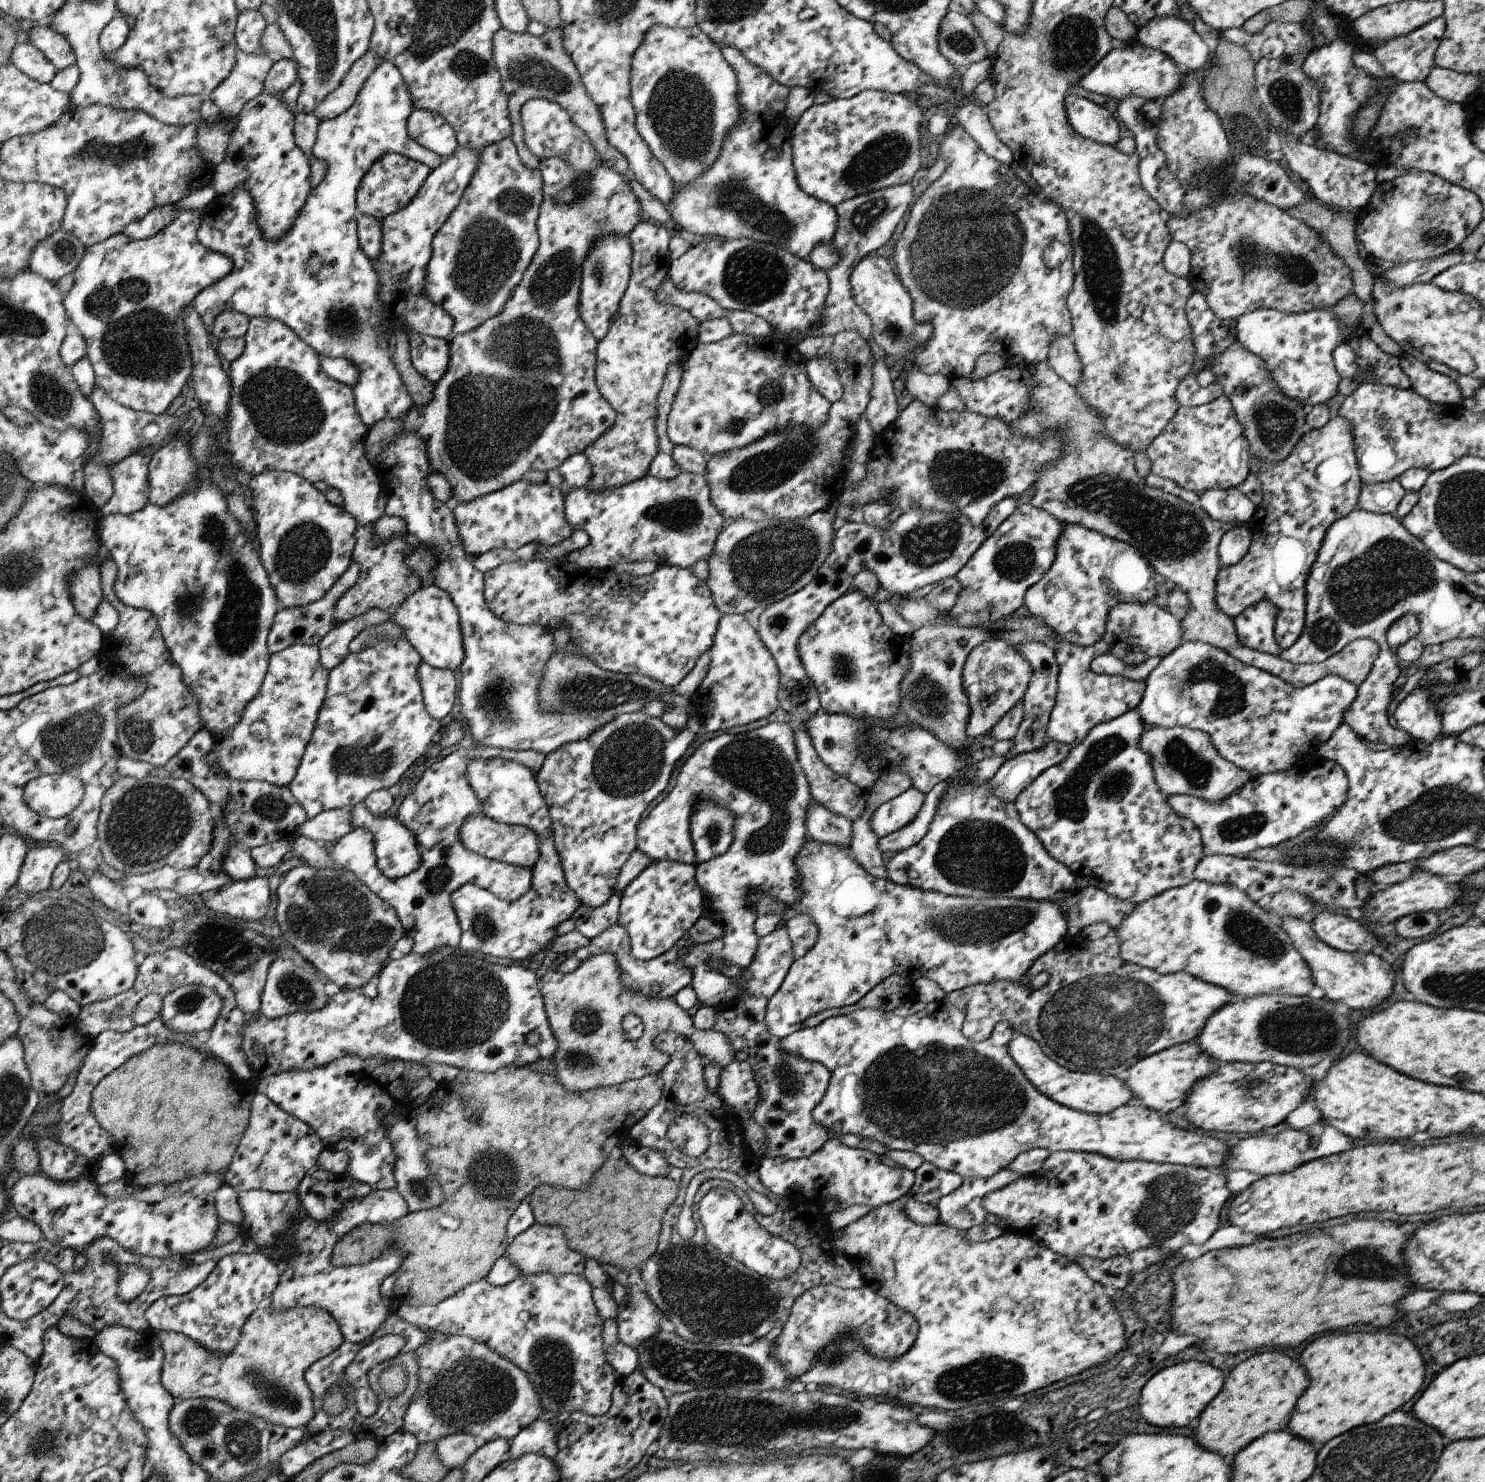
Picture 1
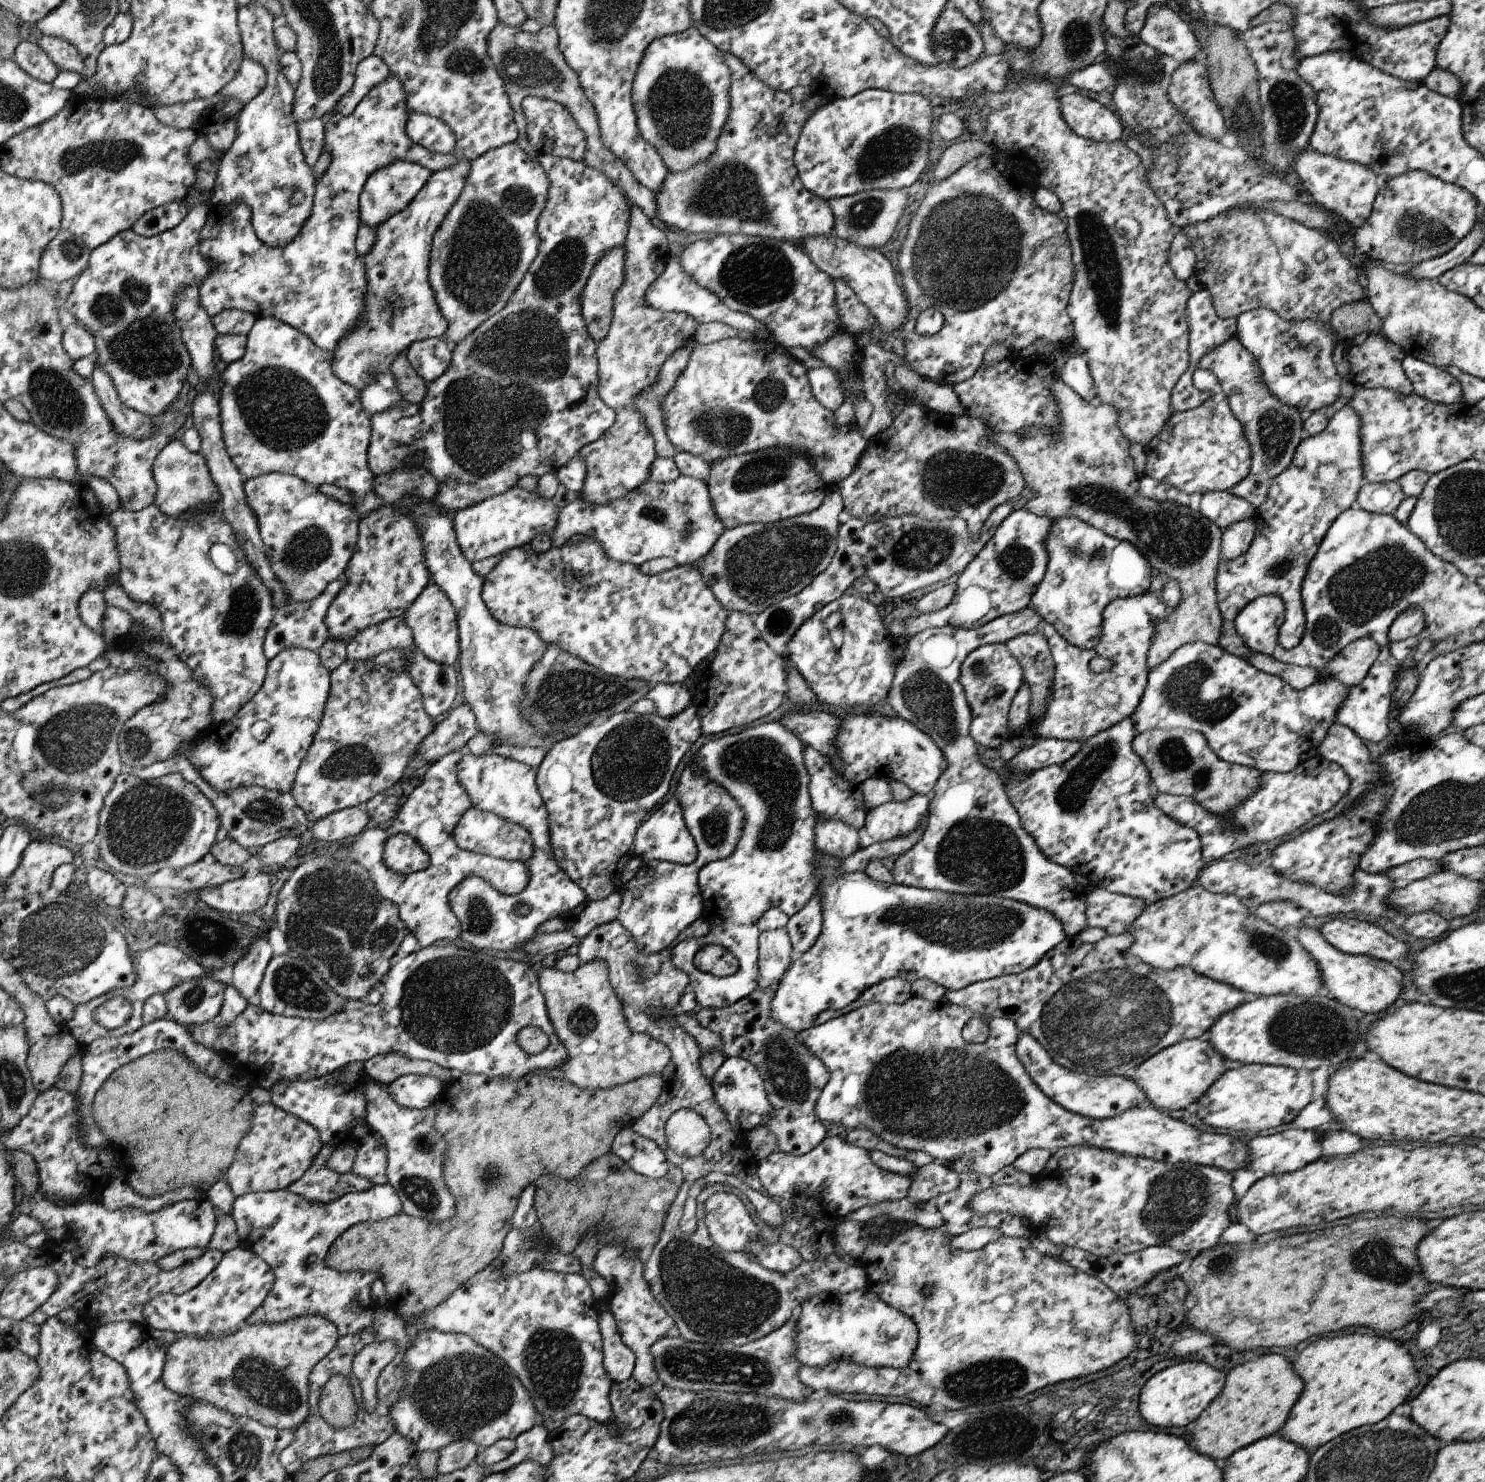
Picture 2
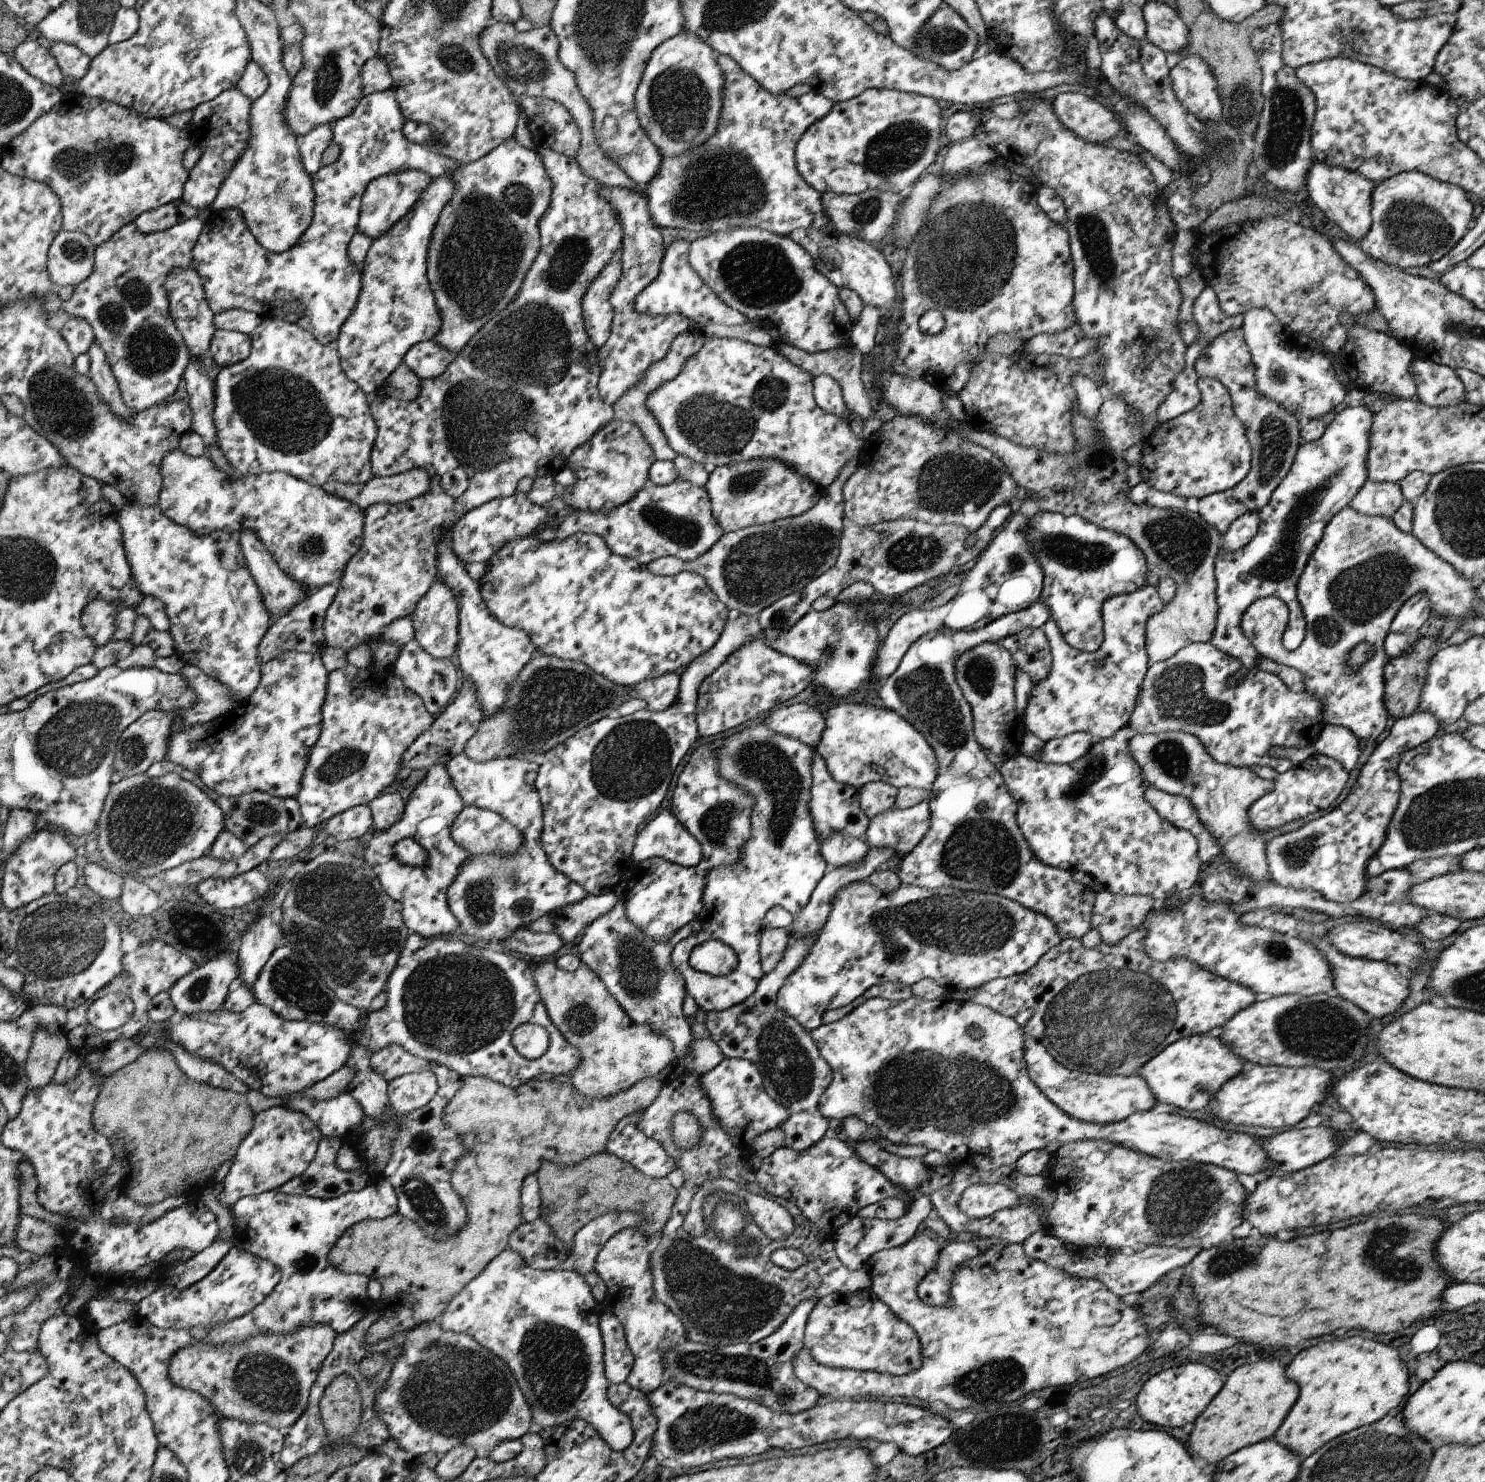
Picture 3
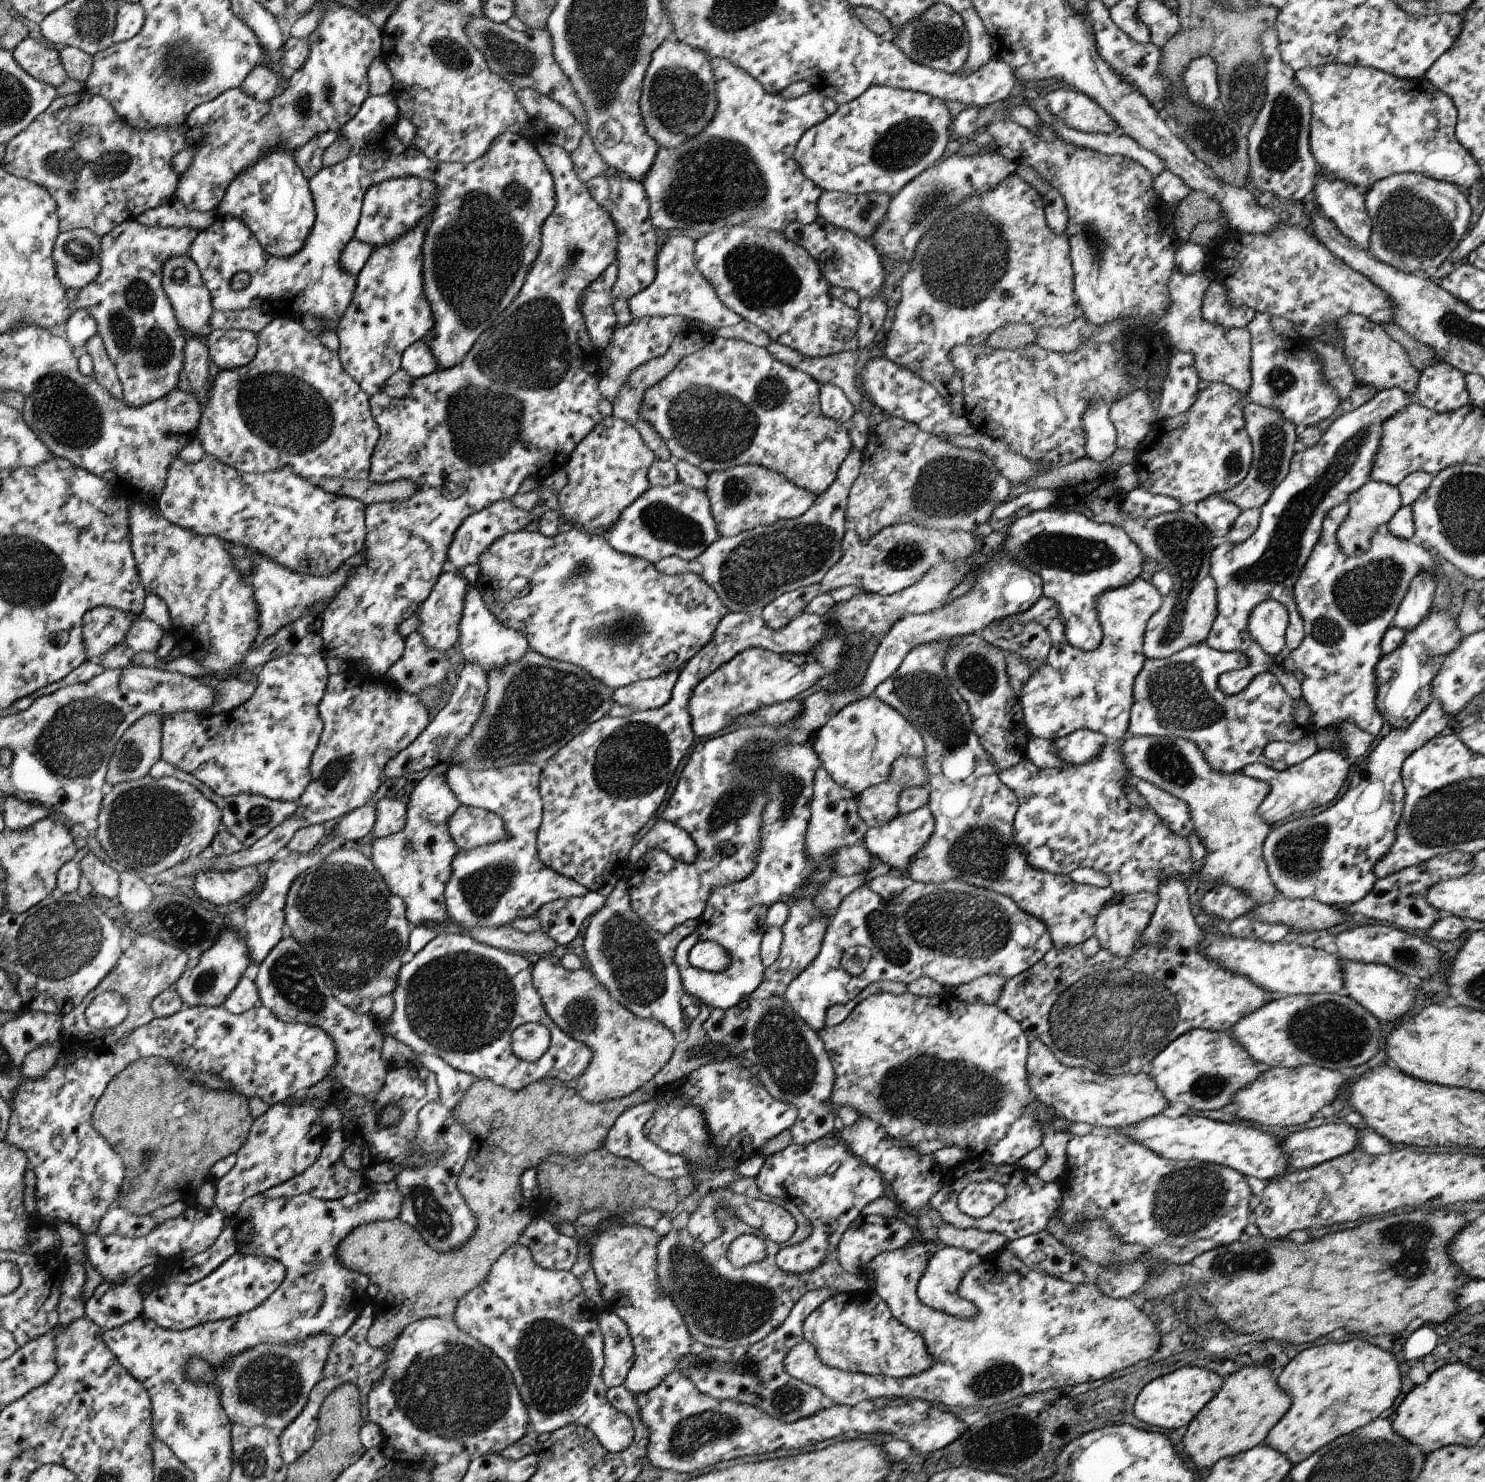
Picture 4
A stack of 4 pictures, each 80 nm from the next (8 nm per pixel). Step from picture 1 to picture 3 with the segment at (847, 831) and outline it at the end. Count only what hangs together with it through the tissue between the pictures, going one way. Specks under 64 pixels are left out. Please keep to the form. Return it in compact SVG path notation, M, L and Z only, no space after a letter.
M834 833L819 841L819 850L828 869L839 869L863 861L869 847L856 838Z

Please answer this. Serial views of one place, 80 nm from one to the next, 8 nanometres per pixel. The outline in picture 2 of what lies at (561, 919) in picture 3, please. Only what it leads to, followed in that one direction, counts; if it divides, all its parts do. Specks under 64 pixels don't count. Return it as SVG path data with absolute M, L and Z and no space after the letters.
M613 892L604 899L587 898L581 905L561 914L564 930L571 931L574 937L583 938L589 931L604 922L616 918L620 905L620 892Z

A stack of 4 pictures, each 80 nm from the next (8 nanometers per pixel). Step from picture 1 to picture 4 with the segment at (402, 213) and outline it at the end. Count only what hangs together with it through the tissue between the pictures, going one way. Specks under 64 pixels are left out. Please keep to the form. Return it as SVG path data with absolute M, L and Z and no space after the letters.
M431 214L423 218L423 222L419 222L415 229L408 230L393 243L371 251L361 270L354 276L353 298L345 314L335 325L334 331L338 338L337 353L342 369L362 387L368 396L381 392L385 382L401 368L401 358L405 350L415 341L425 337L434 326L435 318L423 290L422 278L422 242L429 225L429 218Z

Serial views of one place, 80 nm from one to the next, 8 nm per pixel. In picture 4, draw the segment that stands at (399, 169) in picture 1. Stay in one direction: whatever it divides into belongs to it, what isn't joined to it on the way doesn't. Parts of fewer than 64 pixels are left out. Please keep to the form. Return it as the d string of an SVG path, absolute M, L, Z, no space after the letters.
M414 176L382 179L366 190L353 240L368 244L372 250L393 243L431 214L436 197L437 190L431 181Z

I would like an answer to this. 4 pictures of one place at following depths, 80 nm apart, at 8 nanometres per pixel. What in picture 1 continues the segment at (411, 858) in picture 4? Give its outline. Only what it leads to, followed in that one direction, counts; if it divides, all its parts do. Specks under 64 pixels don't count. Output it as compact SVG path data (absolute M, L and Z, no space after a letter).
M472 745L470 749L455 750L431 764L422 773L413 791L403 798L395 816L400 824L411 831L417 839L422 864L413 873L395 880L387 878L376 867L374 840L367 828L351 829L349 834L335 842L333 851L329 855L336 866L353 871L353 874L356 874L356 877L371 891L394 907L405 928L405 936L413 939L411 953L431 953L442 948L443 945L458 948L460 928L450 901L450 894L459 886L472 882L507 902L517 900L530 889L533 875L527 867L475 854L467 850L458 837L458 828L462 825L464 818L482 810L465 774L470 760L479 757L514 760L525 765L533 774L536 774L545 762L545 755L536 750L514 751Z

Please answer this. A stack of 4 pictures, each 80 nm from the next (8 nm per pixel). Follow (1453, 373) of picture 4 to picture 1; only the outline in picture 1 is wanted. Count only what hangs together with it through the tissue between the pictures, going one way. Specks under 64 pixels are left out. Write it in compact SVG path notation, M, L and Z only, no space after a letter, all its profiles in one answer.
M1410 354L1399 355L1399 366L1407 375L1410 388L1429 402L1455 405L1462 402L1458 384L1447 375L1431 370Z

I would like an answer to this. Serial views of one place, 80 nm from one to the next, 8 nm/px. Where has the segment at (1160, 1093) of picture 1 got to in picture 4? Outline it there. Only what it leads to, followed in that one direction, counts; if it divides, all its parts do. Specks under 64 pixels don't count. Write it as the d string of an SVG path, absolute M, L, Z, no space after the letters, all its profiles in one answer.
M1194 1028L1167 1043L1151 1060L1148 1075L1168 1102L1184 1102L1193 1110L1217 1110L1263 1070L1229 1031Z

